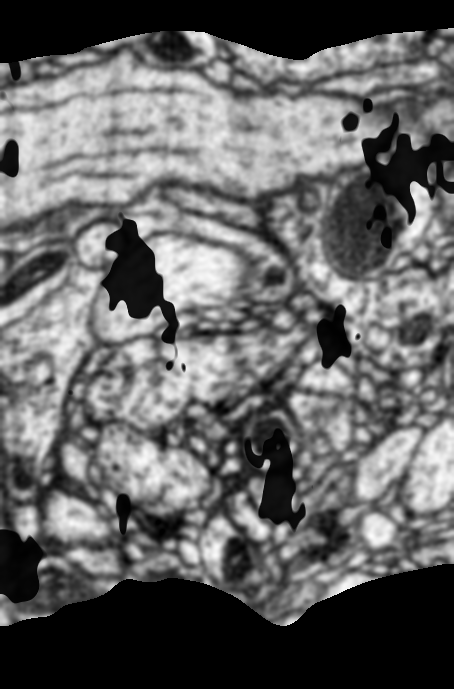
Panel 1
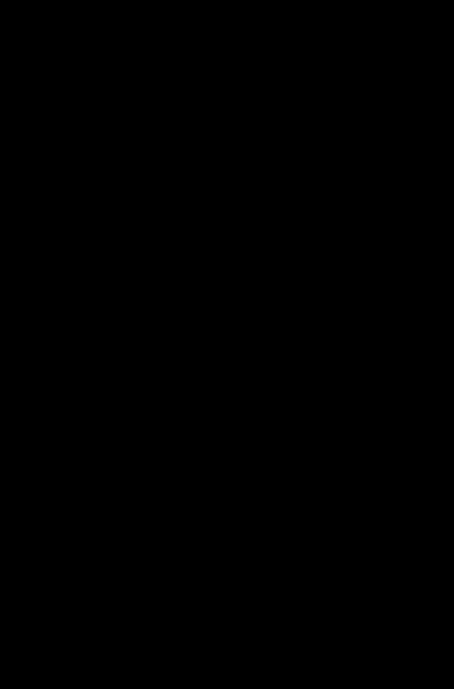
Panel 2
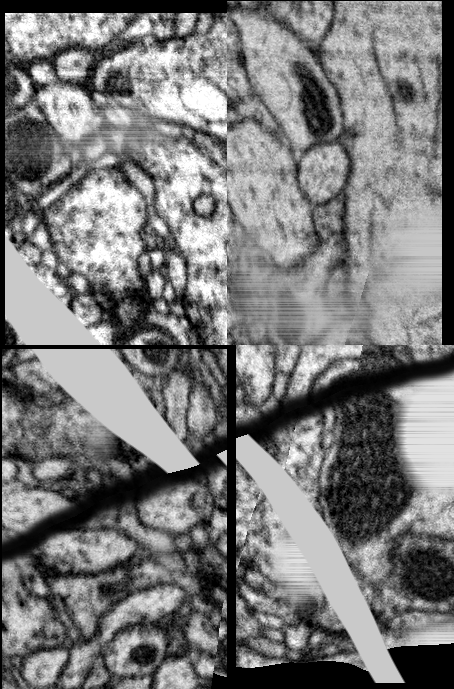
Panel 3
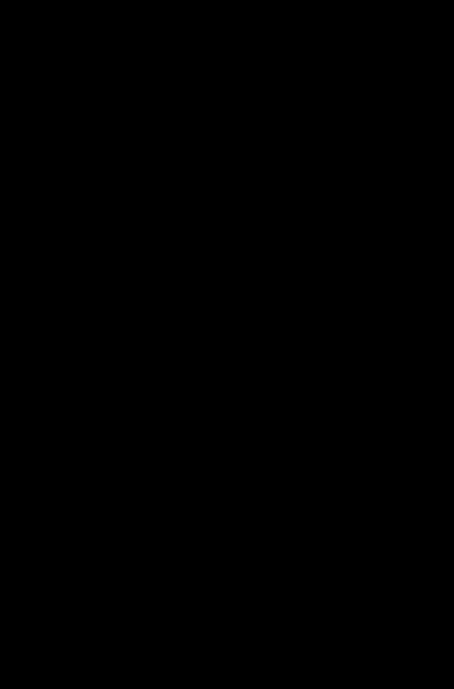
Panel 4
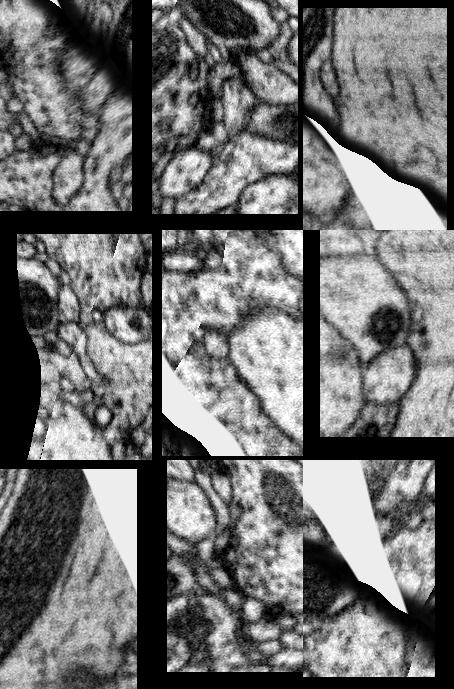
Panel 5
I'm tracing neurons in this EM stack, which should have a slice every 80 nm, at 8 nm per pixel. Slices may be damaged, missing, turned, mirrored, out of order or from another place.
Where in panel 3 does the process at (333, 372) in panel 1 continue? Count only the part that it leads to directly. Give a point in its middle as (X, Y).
(202, 411)

